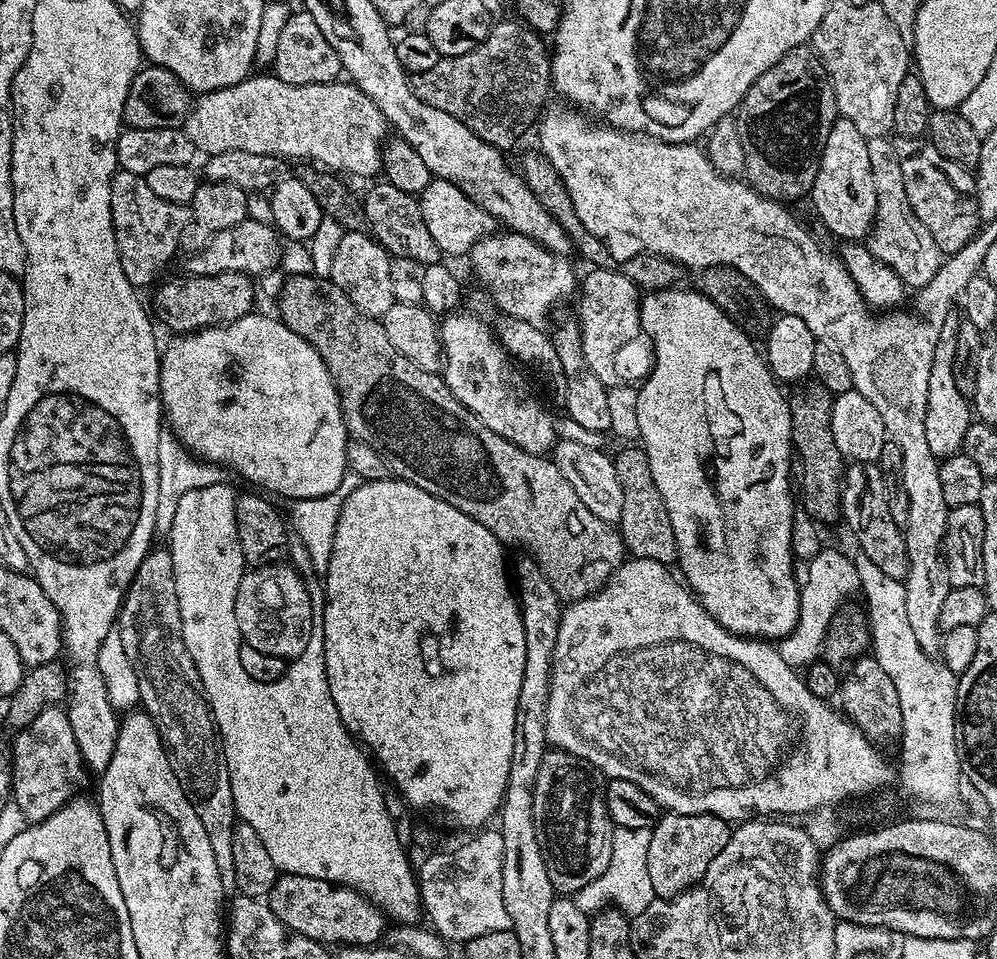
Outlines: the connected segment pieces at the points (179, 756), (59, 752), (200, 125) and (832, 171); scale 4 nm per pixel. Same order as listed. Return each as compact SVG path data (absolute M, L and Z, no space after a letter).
M167 547L158 548L144 555L124 594L124 603L120 605L118 613L118 631L126 654L132 664L140 664L139 676L144 676L144 695L140 697L143 711L155 722L164 743L166 758L170 758L170 770L174 770L178 786L182 786L190 806L194 806L194 814L198 814L210 838L214 862L218 862L222 882L225 886L232 886L236 882L232 839L238 817L230 790L230 778L224 767L212 712L202 695L204 687L186 650L186 642L182 642L172 558Z
M63 707L43 708L28 727L15 733L12 749L12 800L28 822L45 820L77 795L86 777L84 759L78 750L78 738L70 730L70 718Z
M274 74L256 75L249 75L248 79L234 86L203 93L193 103L182 130L190 142L194 142L197 153L206 152L211 157L223 151L244 150L247 153L290 158L295 162L315 162L337 174L349 172L352 176L372 176L381 171L382 145L386 140L384 131L389 131L390 125L382 110L378 110L378 106L374 106L374 102L370 102L370 98L366 98L366 94L362 94L355 84L333 82L294 86L282 82Z
M837 118L834 126L830 126L830 134L826 134L826 146L822 150L818 174L814 178L814 186L810 193L811 200L821 222L841 241L860 242L867 237L868 231L872 228L872 219L876 216L876 191L874 174L870 170L868 140L854 127L854 122Z

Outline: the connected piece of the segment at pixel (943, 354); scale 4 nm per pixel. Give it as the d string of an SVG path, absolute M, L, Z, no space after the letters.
M953 310L946 314L940 337L934 346L934 366L930 366L930 391L926 394L926 442L930 442L930 450L937 458L953 456L955 452L961 451L966 430L974 421L969 401L954 383L954 358L958 351L956 340L960 336L961 323L959 311Z

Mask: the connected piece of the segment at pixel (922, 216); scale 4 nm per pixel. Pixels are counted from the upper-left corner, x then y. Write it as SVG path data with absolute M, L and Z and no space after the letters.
M900 138L895 141L898 162L902 166L902 182L906 186L906 198L910 198L910 206L914 206L914 214L934 234L941 253L952 258L960 252L972 239L976 232L972 228L952 228L960 220L964 212L964 203L976 194L976 178L969 169L958 162L946 158L924 138Z

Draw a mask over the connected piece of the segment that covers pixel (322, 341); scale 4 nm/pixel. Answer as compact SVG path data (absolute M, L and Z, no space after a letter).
M292 274L287 278L289 280L285 282L284 289L280 292L278 319L290 330L294 330L294 334L298 334L298 338L306 338L306 342L310 342L310 346L314 346L318 350L322 362L326 362L326 370L330 370L332 381L336 383L336 392L340 395L340 409L344 415L344 425L348 427L349 437L353 441L360 441L373 447L399 479L426 490L426 494L434 494L434 498L442 498L446 502L450 502L450 506L462 510L462 514L482 522L482 526L486 526L486 530L490 530L490 534L497 536L501 544L505 546L513 544L516 548L524 548L520 550L523 550L540 565L550 586L554 586L556 596L560 601L584 600L599 592L602 585L611 578L613 570L619 568L626 559L624 540L613 525L602 522L602 518L598 518L598 514L593 514L586 507L586 502L582 502L582 498L578 498L578 494L574 494L574 486L570 486L570 482L566 482L566 477L562 474L562 470L558 470L556 461L530 454L526 450L514 446L514 442L502 438L502 434L494 434L494 430L490 430L490 426L486 426L486 422L482 422L482 418L478 418L473 412L468 412L466 406L462 406L462 402L458 402L458 398L454 398L450 386L446 386L443 375L439 371L426 370L422 366L410 362L410 358L406 358L398 350L394 350L394 342L390 342L390 334L386 334L383 323L377 317L368 316L362 310L358 310L358 306L354 306L354 302L350 302L350 298L346 298L346 294L331 278L324 279L313 274L307 276Z

